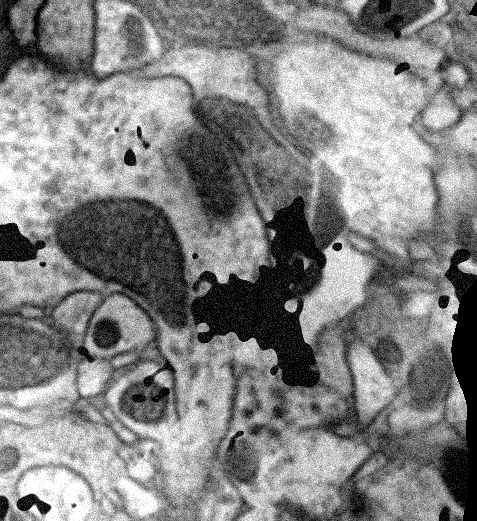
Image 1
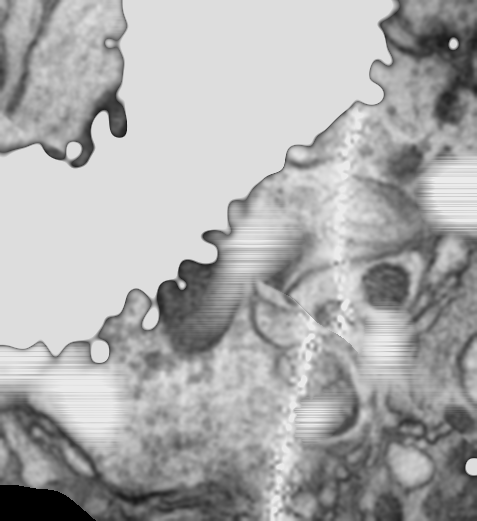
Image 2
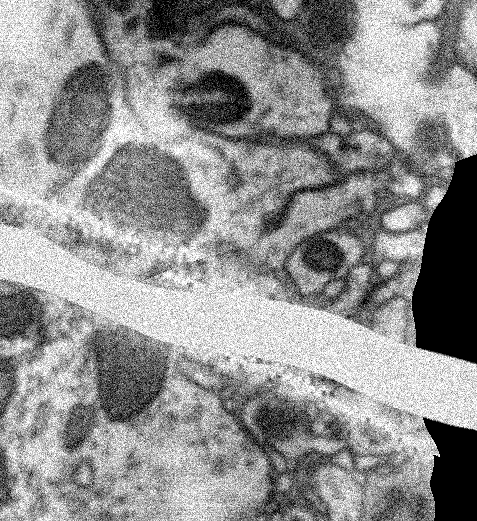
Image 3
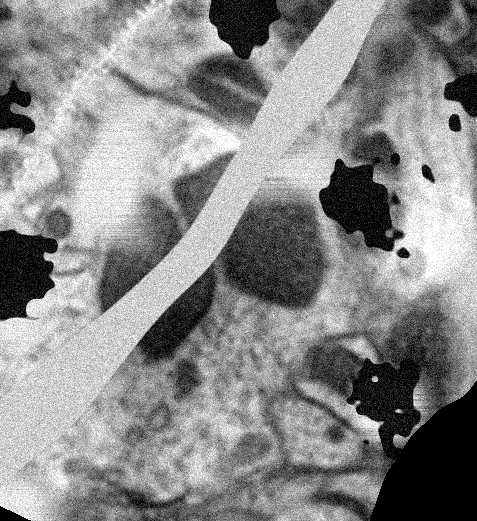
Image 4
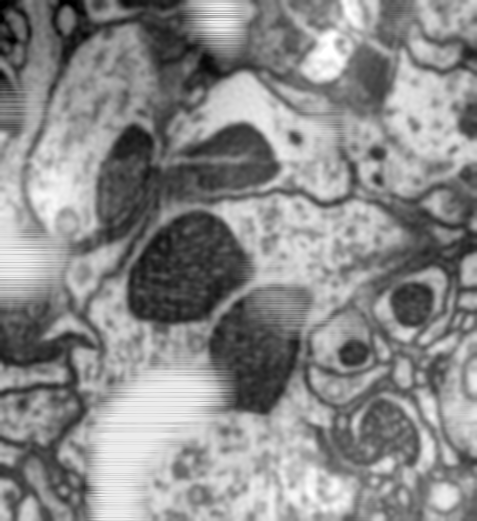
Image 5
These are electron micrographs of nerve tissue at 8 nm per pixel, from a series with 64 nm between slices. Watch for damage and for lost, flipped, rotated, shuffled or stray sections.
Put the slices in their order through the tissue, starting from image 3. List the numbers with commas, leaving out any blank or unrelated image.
3, 4, 5, 2, 1

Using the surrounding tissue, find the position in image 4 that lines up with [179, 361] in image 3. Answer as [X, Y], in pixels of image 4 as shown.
[97, 260]

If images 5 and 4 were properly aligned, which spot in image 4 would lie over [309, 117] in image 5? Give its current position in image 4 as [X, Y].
[187, 17]

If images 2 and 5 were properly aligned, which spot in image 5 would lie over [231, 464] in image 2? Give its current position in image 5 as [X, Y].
[260, 516]

